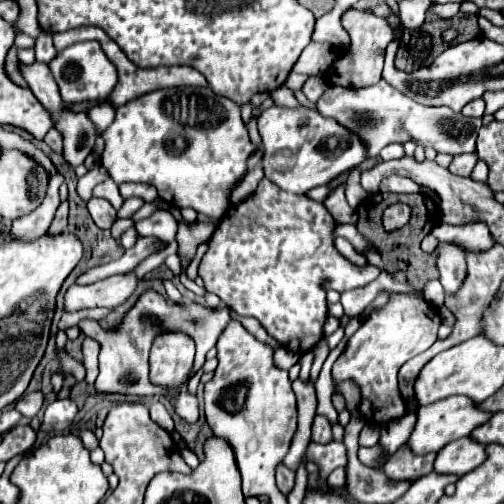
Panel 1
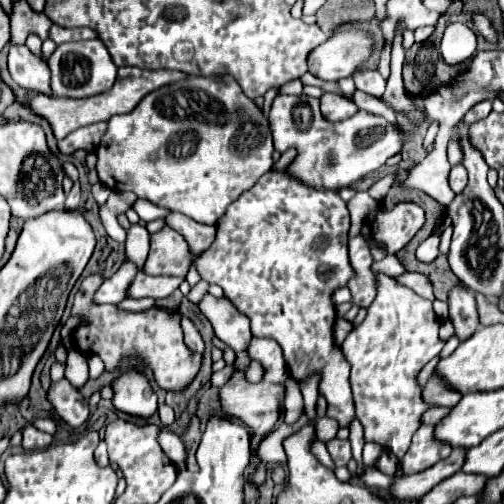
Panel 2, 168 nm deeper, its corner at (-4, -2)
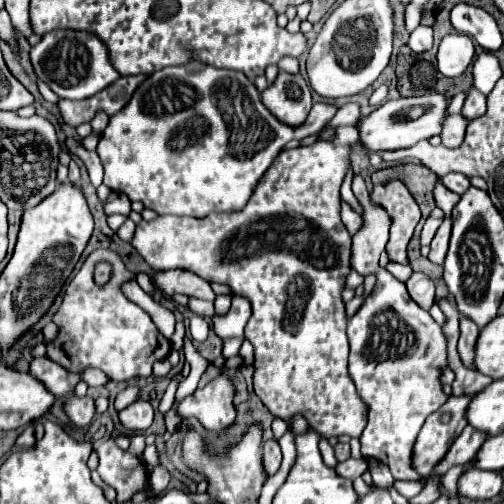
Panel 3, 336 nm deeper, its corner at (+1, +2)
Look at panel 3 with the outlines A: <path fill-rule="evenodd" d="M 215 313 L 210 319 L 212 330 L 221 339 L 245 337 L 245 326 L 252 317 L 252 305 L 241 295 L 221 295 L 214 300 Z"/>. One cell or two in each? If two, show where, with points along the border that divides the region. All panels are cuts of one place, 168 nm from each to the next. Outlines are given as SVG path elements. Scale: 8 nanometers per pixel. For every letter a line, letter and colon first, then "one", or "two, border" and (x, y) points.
A: two, border (232, 296), (230, 299), (231, 305), (226, 313), (221, 315), (215, 313)

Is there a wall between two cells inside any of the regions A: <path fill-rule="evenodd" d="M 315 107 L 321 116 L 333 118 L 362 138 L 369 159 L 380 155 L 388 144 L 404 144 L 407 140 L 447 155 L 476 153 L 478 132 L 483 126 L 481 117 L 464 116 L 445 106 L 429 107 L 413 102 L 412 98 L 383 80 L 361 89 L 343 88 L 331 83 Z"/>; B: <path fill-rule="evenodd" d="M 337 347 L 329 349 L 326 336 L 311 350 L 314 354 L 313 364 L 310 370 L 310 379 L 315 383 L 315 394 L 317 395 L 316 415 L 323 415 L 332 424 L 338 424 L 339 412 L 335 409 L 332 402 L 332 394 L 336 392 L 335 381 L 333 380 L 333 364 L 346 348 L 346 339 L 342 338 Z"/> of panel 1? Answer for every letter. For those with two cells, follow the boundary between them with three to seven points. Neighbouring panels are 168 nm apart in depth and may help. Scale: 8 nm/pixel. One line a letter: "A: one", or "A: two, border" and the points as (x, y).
A: one
B: two, border (331, 350), (323, 361), (315, 382)

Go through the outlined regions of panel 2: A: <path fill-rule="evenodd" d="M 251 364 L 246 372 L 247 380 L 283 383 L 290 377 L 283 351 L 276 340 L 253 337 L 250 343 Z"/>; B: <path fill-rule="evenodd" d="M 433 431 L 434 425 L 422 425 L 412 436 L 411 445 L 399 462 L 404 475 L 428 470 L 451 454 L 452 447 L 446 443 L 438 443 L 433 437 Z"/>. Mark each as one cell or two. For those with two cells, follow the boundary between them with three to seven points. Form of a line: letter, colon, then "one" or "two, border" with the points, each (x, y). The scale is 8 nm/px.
A: two, border (252, 360), (256, 359), (263, 366), (263, 378)
B: one

